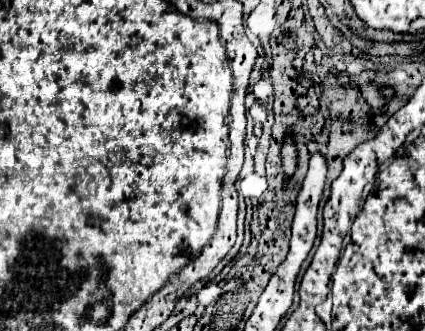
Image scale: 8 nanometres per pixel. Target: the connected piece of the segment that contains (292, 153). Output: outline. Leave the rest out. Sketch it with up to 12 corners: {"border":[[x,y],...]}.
{"border":[[286,136],[282,146],[282,166],[286,178],[296,170],[296,144]]}

